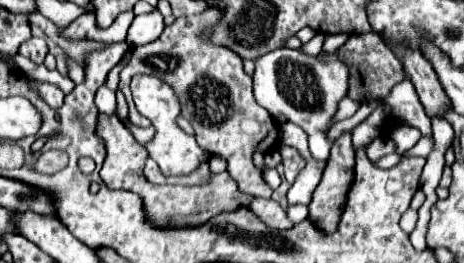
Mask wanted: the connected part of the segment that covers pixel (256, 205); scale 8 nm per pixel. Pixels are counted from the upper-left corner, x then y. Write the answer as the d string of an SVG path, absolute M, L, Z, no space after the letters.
M252 198L252 200L250 200L250 210L254 210L254 214L256 214L262 222L270 224L270 228L274 228L274 230L286 230L286 228L290 228L290 224L292 224L292 222L288 220L284 208L282 208L278 202L274 202L274 200Z

